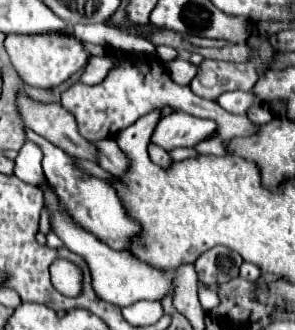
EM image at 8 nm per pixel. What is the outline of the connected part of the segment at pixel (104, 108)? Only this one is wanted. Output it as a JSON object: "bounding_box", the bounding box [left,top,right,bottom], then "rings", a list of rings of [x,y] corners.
{"bounding_box":[61,56,257,156],"rings":[[[127,56],[117,68],[111,70],[111,74],[109,74],[109,78],[105,78],[105,82],[95,84],[95,86],[75,84],[69,90],[65,90],[61,96],[61,106],[75,116],[79,132],[91,142],[113,138],[117,132],[131,126],[137,118],[147,114],[149,110],[163,108],[163,106],[171,106],[173,110],[183,110],[193,116],[211,118],[217,122],[219,134],[217,134],[217,138],[211,138],[211,142],[203,142],[197,146],[197,152],[201,152],[201,154],[229,156],[229,150],[225,146],[229,140],[239,138],[239,136],[257,134],[257,126],[253,122],[249,122],[247,116],[229,114],[215,100],[205,100],[205,98],[195,96],[189,86],[175,84],[169,78],[167,70],[163,70],[163,68],[165,66],[157,56]]]}

